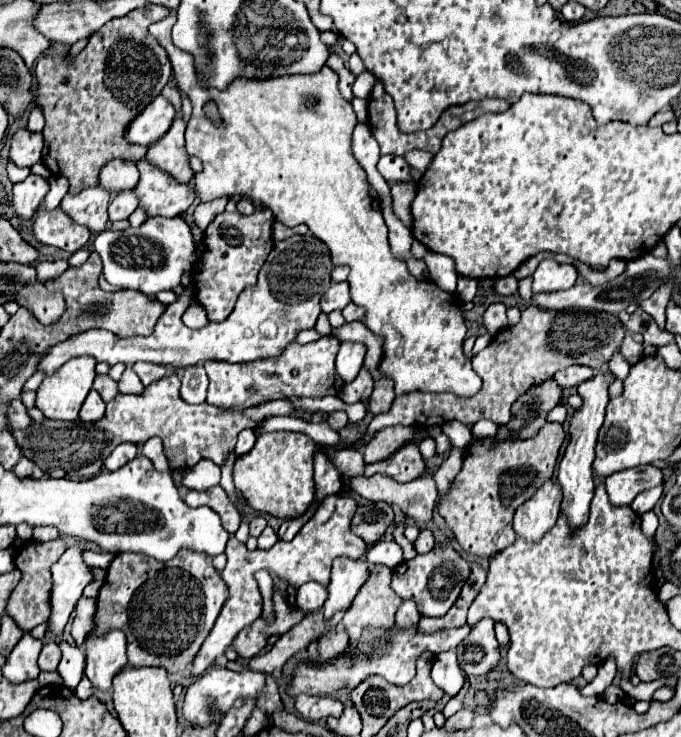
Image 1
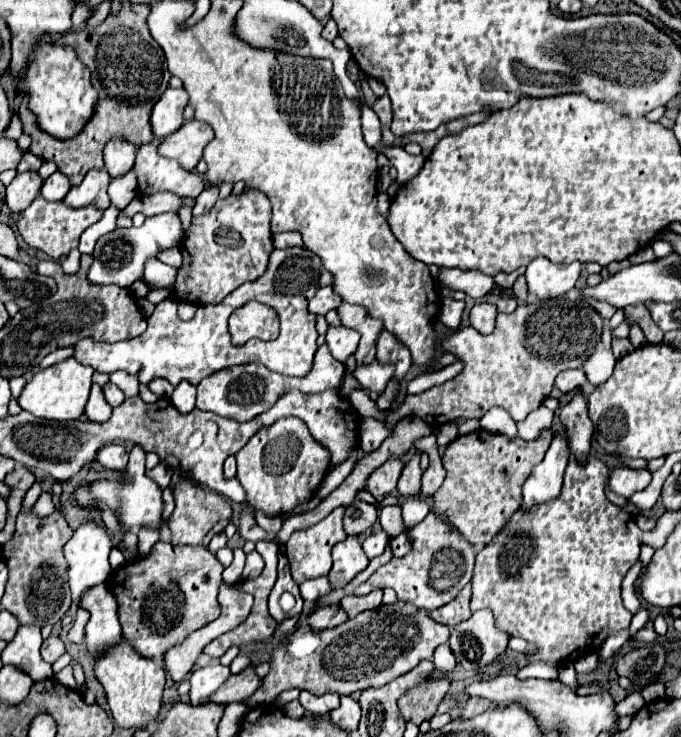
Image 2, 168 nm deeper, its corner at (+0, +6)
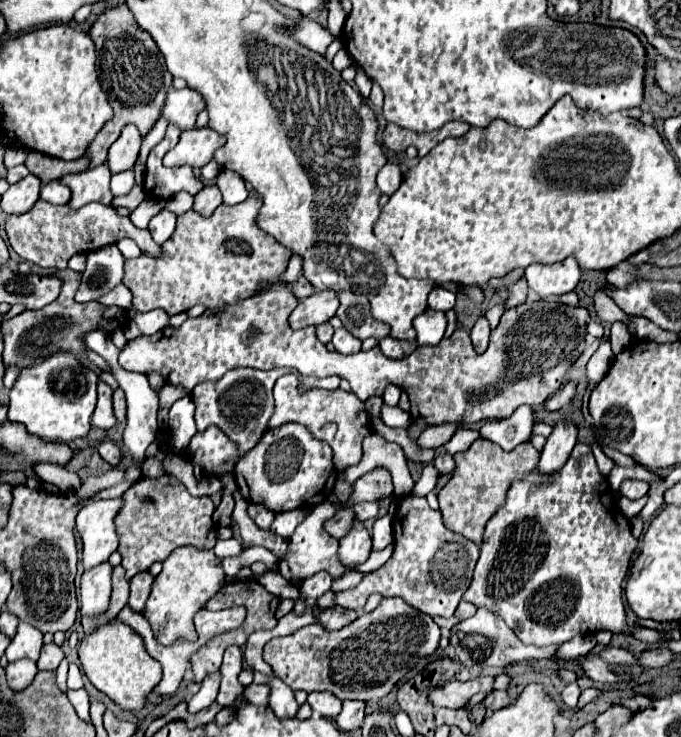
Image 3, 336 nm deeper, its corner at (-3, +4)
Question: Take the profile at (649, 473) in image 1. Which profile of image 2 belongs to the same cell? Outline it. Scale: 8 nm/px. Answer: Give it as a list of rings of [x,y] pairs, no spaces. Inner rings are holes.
[[[617,465],[611,469],[609,475],[609,489],[625,499],[629,499],[633,493],[645,489],[651,481],[649,469],[629,469],[625,465]]]

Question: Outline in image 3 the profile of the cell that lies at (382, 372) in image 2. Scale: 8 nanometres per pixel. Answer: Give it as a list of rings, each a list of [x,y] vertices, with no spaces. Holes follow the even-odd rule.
[[[274,285],[272,289],[244,299],[244,303],[232,303],[220,309],[208,309],[202,317],[186,319],[180,329],[166,327],[152,337],[138,337],[130,341],[128,347],[120,353],[120,367],[126,371],[146,373],[146,371],[160,371],[166,383],[182,385],[192,391],[202,381],[218,381],[224,377],[226,371],[236,367],[256,367],[256,369],[274,369],[274,367],[290,367],[296,369],[304,377],[330,377],[338,375],[346,379],[352,387],[352,393],[358,395],[360,401],[370,397],[382,397],[388,383],[400,387],[410,395],[412,403],[412,421],[424,427],[444,425],[444,423],[460,423],[460,425],[474,425],[478,421],[492,421],[492,419],[508,419],[520,405],[542,405],[546,403],[562,385],[568,369],[584,351],[584,335],[586,323],[590,315],[584,307],[568,307],[556,301],[534,301],[530,305],[518,305],[510,311],[504,311],[500,317],[498,327],[490,333],[490,345],[486,353],[478,355],[470,345],[470,335],[466,329],[458,327],[452,337],[442,339],[434,347],[418,347],[410,357],[404,359],[388,359],[382,355],[380,347],[370,351],[360,351],[356,355],[342,355],[330,353],[314,335],[314,327],[292,331],[288,325],[288,315],[298,305],[296,297],[290,293],[290,285]]]

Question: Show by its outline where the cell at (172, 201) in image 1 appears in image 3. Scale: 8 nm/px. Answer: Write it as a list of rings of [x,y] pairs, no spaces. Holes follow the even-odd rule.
[[[168,125],[164,139],[152,147],[148,161],[146,161],[146,179],[144,179],[144,191],[148,197],[156,199],[170,199],[180,191],[188,191],[196,195],[204,183],[194,175],[192,167],[188,165],[176,165],[176,167],[164,167],[162,157],[166,151],[170,151],[178,139],[180,139],[180,127]]]

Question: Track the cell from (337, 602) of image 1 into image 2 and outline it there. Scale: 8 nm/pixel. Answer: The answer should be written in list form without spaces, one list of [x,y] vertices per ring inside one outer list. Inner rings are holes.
[[[347,537],[345,541],[333,547],[333,569],[327,579],[333,589],[345,587],[353,577],[357,577],[363,569],[367,569],[369,559],[361,549],[357,537]]]

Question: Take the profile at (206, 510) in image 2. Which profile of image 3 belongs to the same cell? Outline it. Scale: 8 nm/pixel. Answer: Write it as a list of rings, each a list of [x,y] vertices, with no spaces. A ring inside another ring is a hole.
[[[162,475],[158,479],[142,477],[122,495],[122,499],[124,507],[116,517],[116,527],[120,535],[118,551],[122,555],[126,579],[132,579],[140,571],[148,571],[156,561],[164,561],[180,545],[194,545],[198,549],[212,549],[216,545],[212,499],[192,497],[172,475]],[[146,497],[150,499],[148,503],[142,501]]]

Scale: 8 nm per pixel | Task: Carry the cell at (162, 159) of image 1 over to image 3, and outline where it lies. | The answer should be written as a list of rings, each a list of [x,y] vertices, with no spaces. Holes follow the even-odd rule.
[[[210,127],[184,131],[178,145],[164,155],[164,165],[190,165],[194,171],[198,171],[224,143],[226,135],[220,135]]]

